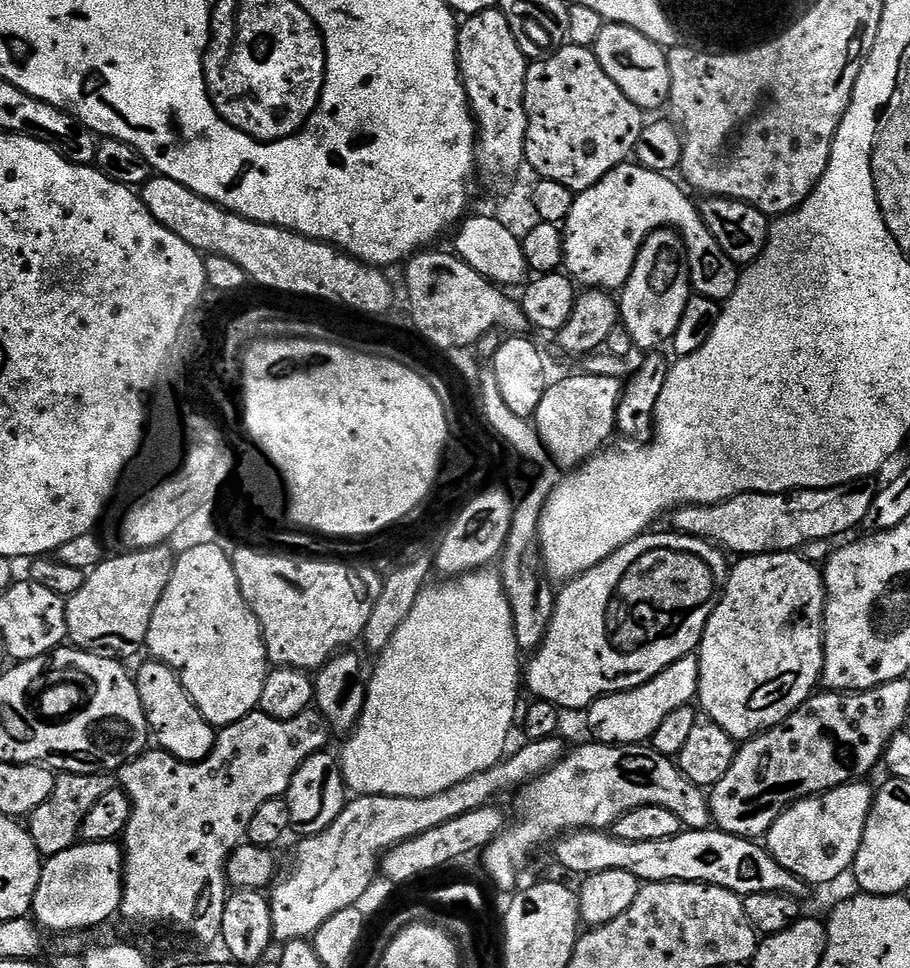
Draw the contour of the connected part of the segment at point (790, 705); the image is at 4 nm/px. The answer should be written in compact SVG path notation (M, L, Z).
M796 552L746 556L731 565L728 585L700 639L698 704L703 715L718 722L733 740L747 742L761 732L777 728L817 691L824 674L825 599L823 571Z

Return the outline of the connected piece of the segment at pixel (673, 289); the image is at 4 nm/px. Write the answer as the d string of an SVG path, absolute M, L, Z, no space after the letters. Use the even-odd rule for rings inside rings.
M671 228L649 232L644 245L638 250L630 278L618 296L622 326L630 334L633 345L640 350L656 350L660 348L659 344L667 345L678 330L678 322L682 322L682 310L686 310L686 302L693 292L692 274L688 271L688 254L684 250L683 238Z

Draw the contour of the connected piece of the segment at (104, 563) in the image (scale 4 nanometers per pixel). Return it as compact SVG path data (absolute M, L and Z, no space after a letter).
M161 546L146 548L140 551L129 551L124 556L116 556L113 560L104 558L99 565L87 573L82 590L78 594L67 597L66 626L68 640L77 648L86 652L98 652L113 658L136 656L147 645L150 618L166 590L172 577L174 552L171 547Z

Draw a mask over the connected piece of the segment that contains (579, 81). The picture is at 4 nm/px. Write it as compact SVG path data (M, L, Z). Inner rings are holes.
M567 43L549 60L529 63L524 87L524 109L528 115L528 137L524 147L527 167L533 168L539 179L562 182L571 192L585 192L603 176L614 171L635 153L638 134L642 134L646 123L643 108L634 106L618 86L602 70L595 51L591 48Z

